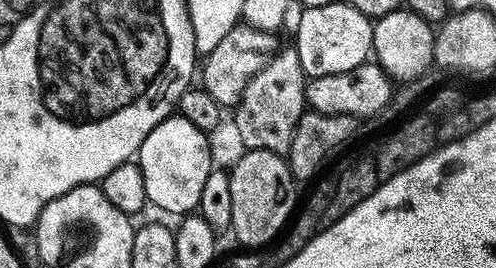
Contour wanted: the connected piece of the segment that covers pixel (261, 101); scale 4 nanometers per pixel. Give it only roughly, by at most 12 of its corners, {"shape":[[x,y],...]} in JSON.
{"shape":[[288,44],[234,107],[241,147],[287,155],[306,113]]}

